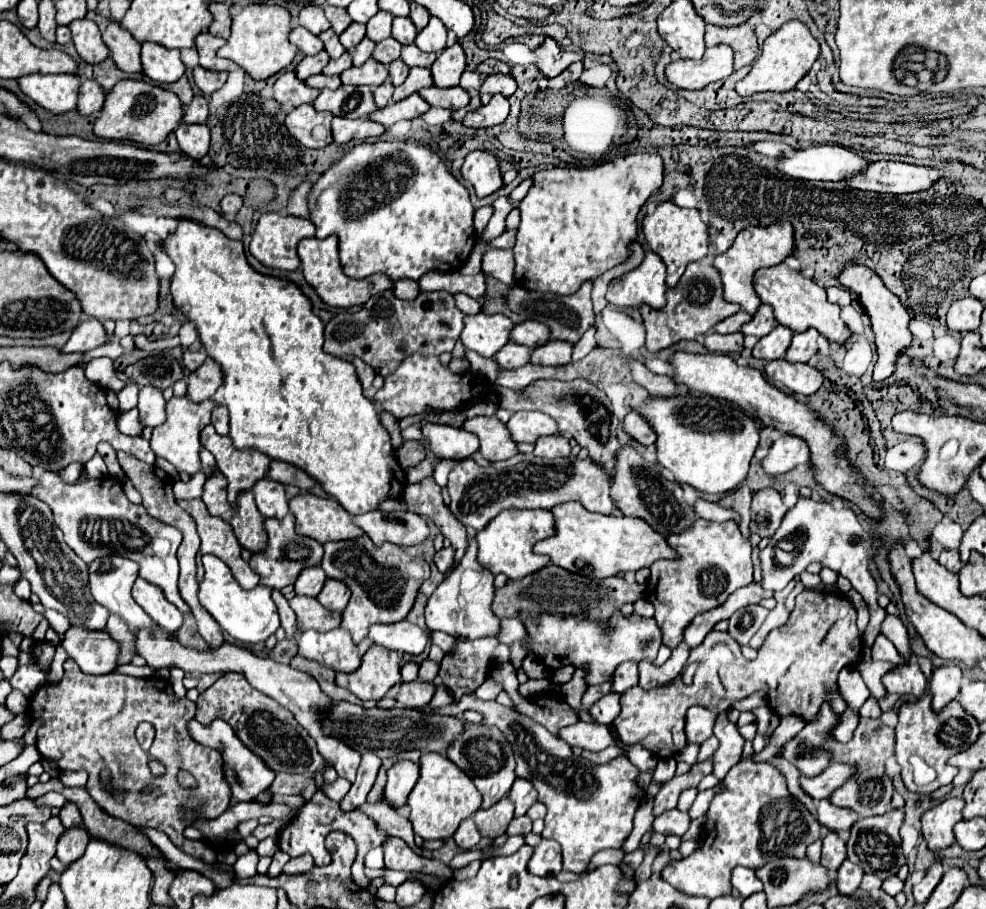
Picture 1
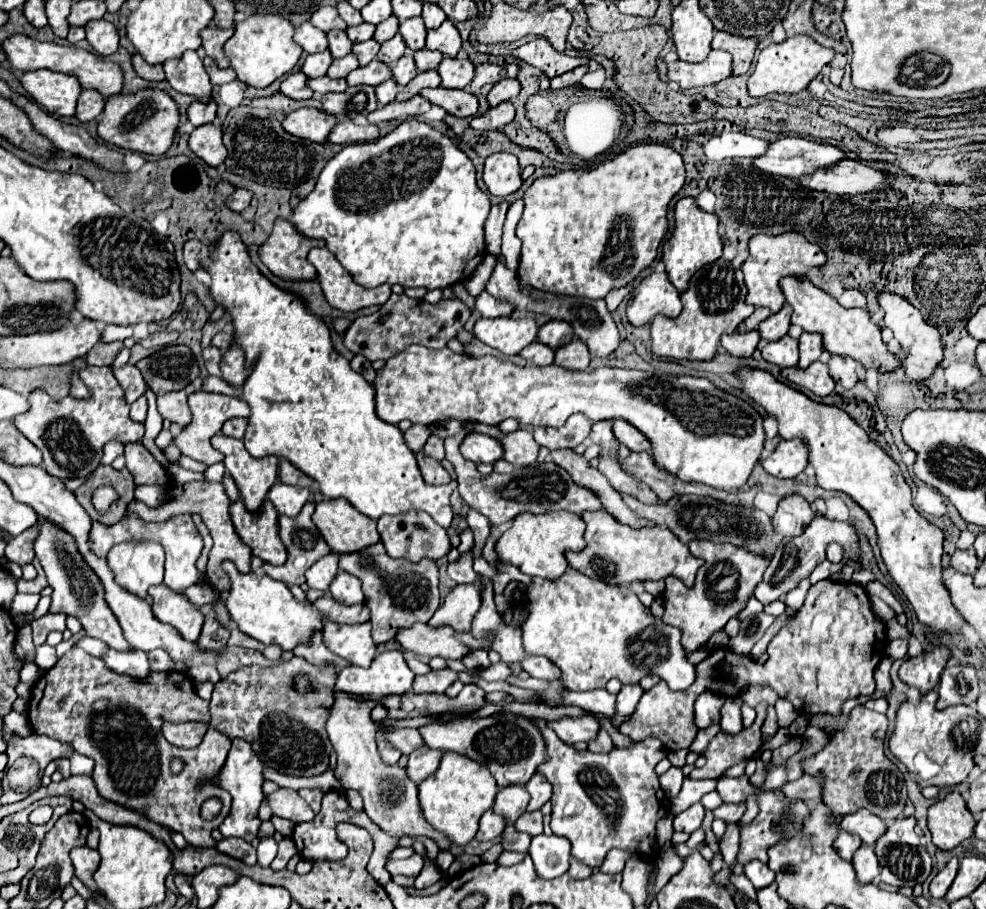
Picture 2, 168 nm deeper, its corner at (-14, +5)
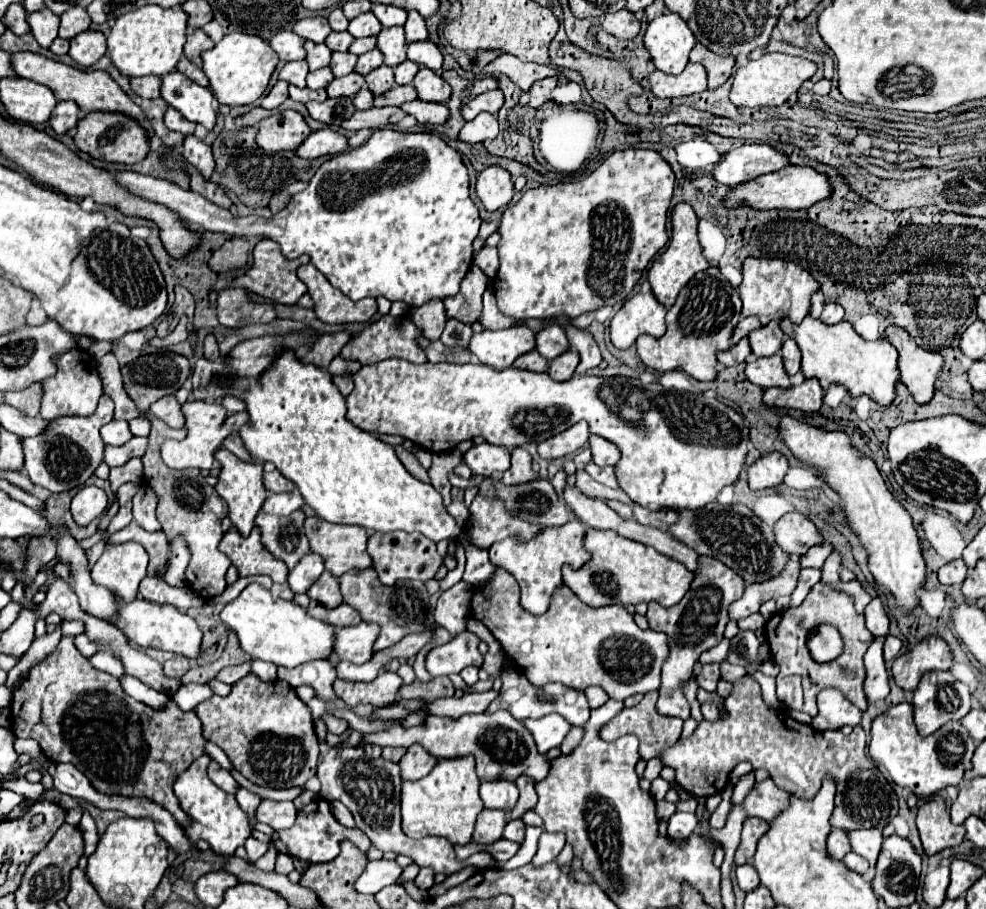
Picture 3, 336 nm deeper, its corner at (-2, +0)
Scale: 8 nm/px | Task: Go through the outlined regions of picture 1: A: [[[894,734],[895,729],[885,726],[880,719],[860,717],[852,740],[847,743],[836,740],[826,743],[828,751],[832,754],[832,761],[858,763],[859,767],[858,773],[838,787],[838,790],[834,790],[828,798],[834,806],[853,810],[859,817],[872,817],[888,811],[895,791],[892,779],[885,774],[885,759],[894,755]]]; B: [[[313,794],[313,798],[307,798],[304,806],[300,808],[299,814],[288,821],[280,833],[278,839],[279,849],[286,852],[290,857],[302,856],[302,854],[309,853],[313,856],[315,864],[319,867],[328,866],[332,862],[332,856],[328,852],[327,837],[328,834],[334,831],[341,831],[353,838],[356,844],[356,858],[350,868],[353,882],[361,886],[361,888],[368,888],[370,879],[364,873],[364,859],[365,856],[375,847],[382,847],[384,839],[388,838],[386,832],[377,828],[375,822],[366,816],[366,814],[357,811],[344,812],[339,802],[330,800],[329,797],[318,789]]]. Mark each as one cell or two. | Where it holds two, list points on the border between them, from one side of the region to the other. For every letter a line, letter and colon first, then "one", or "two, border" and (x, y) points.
A: one
B: one

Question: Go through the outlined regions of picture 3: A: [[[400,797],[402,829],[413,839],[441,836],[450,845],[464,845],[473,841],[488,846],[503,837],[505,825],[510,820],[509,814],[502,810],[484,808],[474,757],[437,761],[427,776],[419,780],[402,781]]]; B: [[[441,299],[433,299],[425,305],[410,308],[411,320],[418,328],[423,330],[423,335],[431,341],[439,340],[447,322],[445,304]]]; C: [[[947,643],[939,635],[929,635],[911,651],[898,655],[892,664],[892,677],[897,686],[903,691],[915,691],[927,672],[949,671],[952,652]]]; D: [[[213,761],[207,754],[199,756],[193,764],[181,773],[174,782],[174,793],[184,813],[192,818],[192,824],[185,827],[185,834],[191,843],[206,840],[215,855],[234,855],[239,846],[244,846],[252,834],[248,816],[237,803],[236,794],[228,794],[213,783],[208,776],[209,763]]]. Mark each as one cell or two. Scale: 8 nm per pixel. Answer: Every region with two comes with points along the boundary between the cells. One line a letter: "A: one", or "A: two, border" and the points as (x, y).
A: two, border (484, 809), (475, 818), (472, 840)
B: one
C: one
D: one

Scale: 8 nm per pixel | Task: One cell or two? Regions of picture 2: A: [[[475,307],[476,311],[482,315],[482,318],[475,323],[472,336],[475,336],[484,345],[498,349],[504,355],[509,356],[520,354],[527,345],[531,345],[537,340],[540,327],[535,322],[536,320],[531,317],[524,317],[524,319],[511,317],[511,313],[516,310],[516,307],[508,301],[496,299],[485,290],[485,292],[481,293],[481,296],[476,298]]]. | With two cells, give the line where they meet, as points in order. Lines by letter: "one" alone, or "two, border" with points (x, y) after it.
A: two, border (510, 316), (496, 317), (482, 318)

